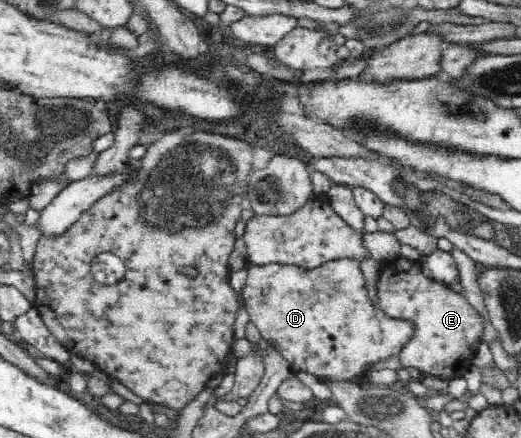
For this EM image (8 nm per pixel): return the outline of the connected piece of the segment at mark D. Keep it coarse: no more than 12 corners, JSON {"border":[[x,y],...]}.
{"border":[[359,264],[247,265],[242,299],[296,371],[359,381],[414,322]]}

